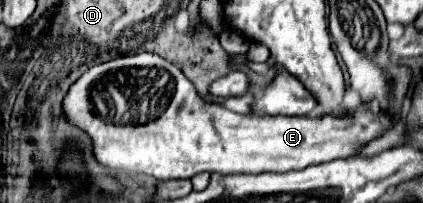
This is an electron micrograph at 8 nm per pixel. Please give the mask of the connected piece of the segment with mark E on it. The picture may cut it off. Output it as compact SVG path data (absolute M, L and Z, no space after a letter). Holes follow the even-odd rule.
M152 52L118 56L108 62L88 68L70 88L64 98L64 114L70 124L86 130L94 142L94 156L100 164L112 170L142 172L158 180L192 178L200 172L218 174L260 174L260 172L290 172L304 170L314 164L324 164L336 158L360 154L372 140L390 130L390 114L362 106L340 116L256 116L238 114L222 104L204 102L192 82L168 60ZM116 90L128 100L128 106L116 104Z

